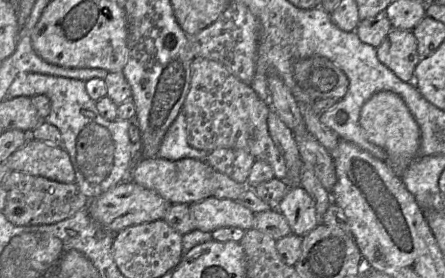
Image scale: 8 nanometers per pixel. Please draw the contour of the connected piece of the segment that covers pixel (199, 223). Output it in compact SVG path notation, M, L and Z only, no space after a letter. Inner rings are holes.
M208 197L189 204L195 229L207 233L218 228L237 227L245 231L254 228L254 215L237 200Z

